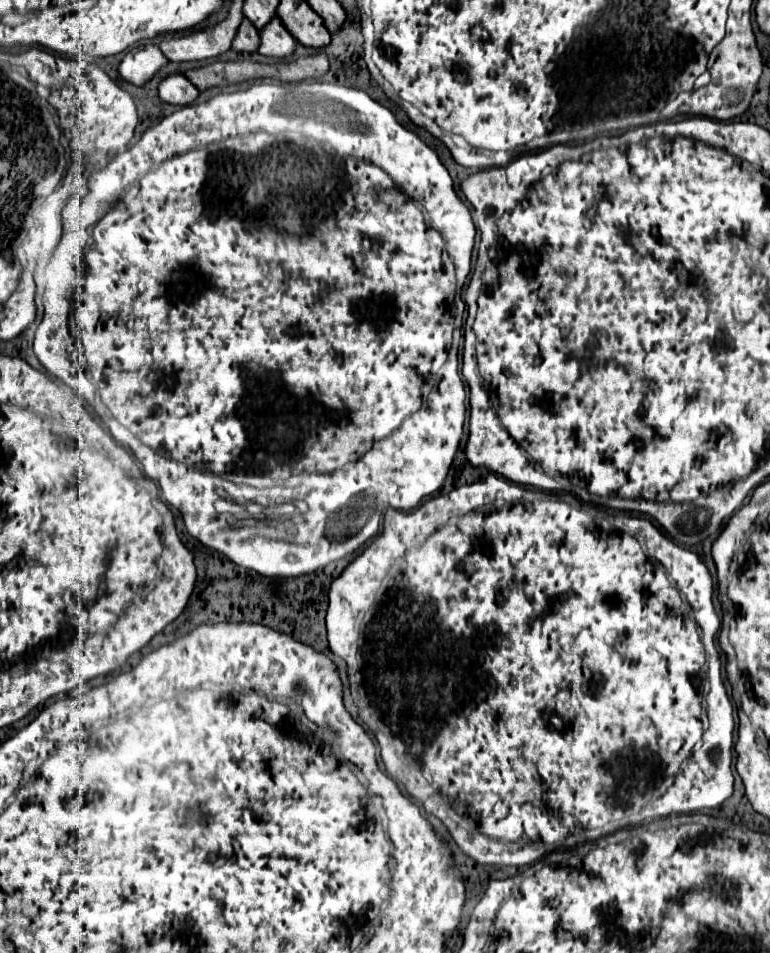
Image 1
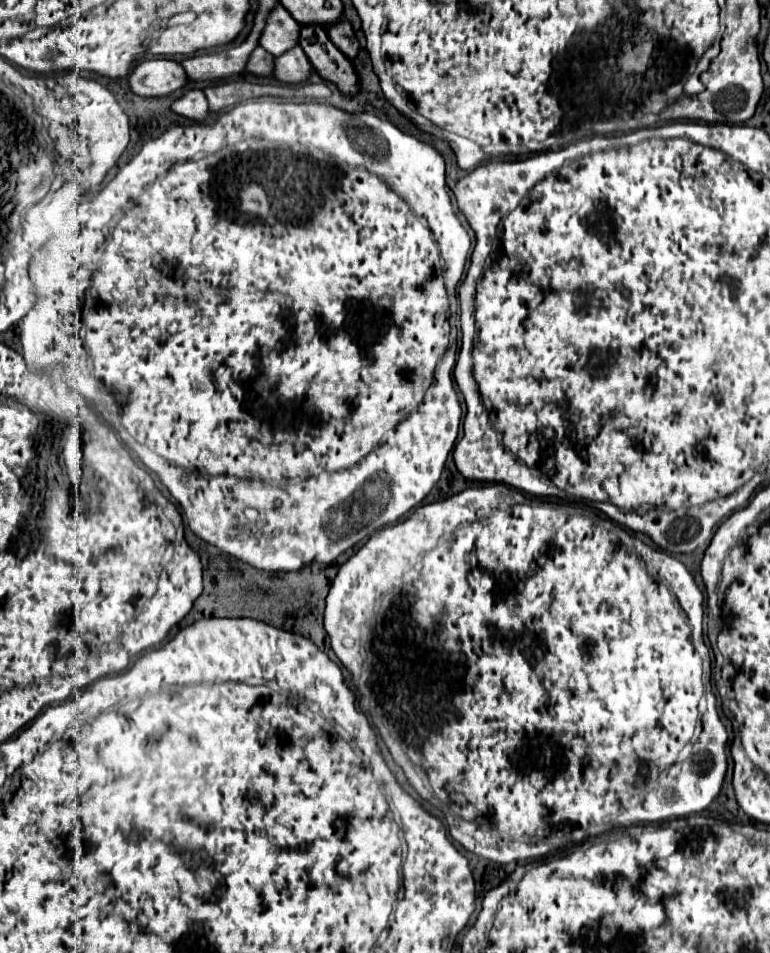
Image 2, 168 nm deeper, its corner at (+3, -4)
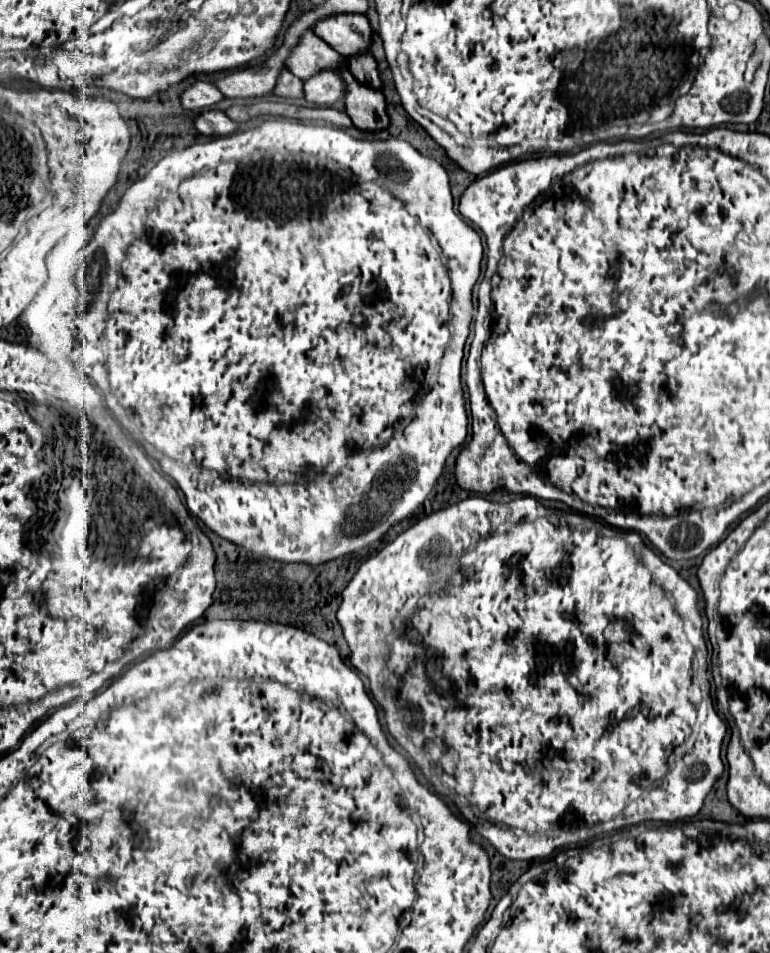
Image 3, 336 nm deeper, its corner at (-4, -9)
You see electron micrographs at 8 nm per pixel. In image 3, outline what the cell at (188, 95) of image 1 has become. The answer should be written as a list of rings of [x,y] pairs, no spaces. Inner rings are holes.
[[[206,109],[196,119],[196,129],[208,137],[224,137],[224,135],[236,133],[238,125],[226,113],[222,113],[218,109]]]

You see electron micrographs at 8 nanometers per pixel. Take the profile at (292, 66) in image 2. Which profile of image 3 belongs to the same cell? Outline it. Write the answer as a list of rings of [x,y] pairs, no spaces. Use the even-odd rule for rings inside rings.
[[[330,71],[318,73],[318,77],[312,77],[304,83],[306,101],[320,107],[332,107],[336,101],[344,99],[346,95],[346,83],[342,77]]]

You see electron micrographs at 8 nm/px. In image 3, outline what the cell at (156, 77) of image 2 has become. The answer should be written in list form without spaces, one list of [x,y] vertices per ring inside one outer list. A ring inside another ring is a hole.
[[[198,81],[188,91],[182,93],[182,107],[184,109],[206,109],[220,103],[224,95],[212,83]]]

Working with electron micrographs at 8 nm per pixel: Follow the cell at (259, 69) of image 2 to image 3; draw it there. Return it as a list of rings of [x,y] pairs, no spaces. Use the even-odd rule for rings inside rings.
[[[284,69],[280,73],[280,79],[278,79],[278,85],[274,89],[274,93],[278,97],[286,97],[286,99],[302,99],[304,97],[304,81],[294,77],[288,69]]]

